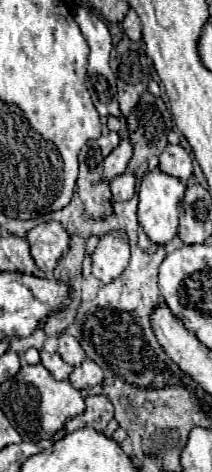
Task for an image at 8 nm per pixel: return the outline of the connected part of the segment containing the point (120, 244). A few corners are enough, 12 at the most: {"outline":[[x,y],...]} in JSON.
{"outline":[[112,231],[98,241],[92,275],[104,285],[130,261],[128,237]]}

